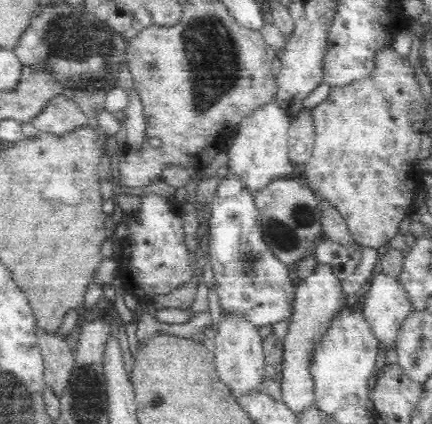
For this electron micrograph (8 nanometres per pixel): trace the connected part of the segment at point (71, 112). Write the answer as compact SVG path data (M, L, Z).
M56 95L44 102L30 122L38 131L61 134L84 124L87 118L74 103Z

